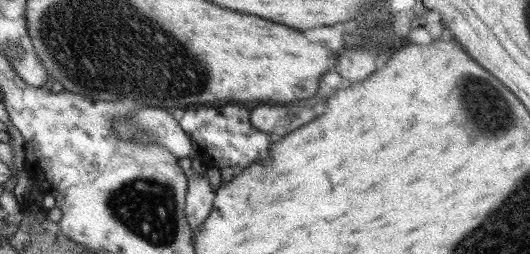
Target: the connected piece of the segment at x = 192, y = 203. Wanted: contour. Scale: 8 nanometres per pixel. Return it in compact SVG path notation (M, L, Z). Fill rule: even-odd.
M206 174L202 177L193 175L187 179L187 183L185 211L191 229L195 233L213 209L215 191L212 189Z

